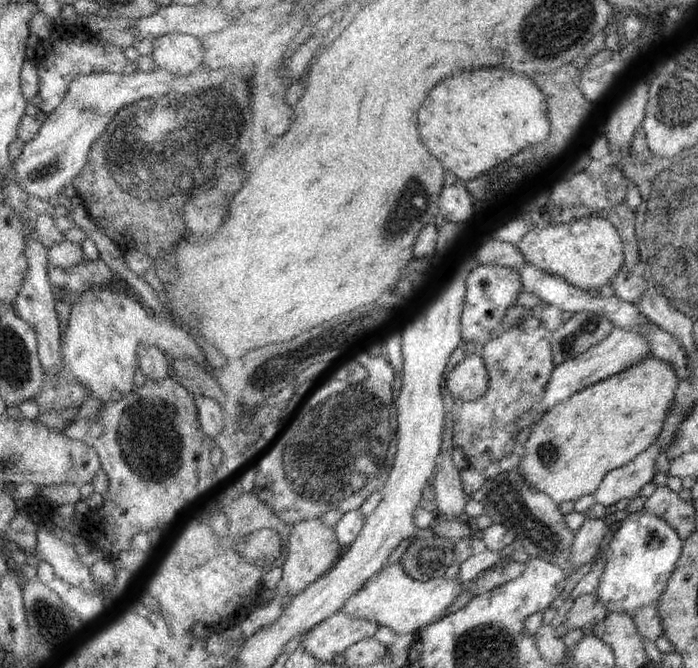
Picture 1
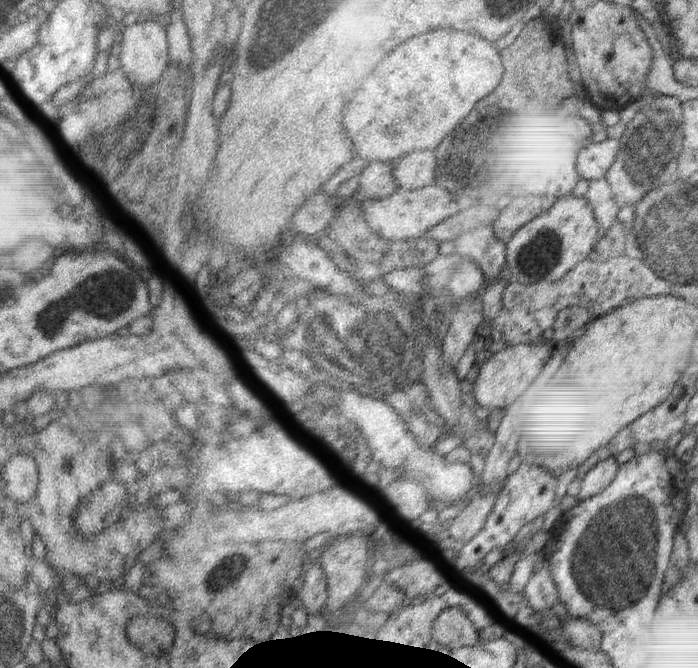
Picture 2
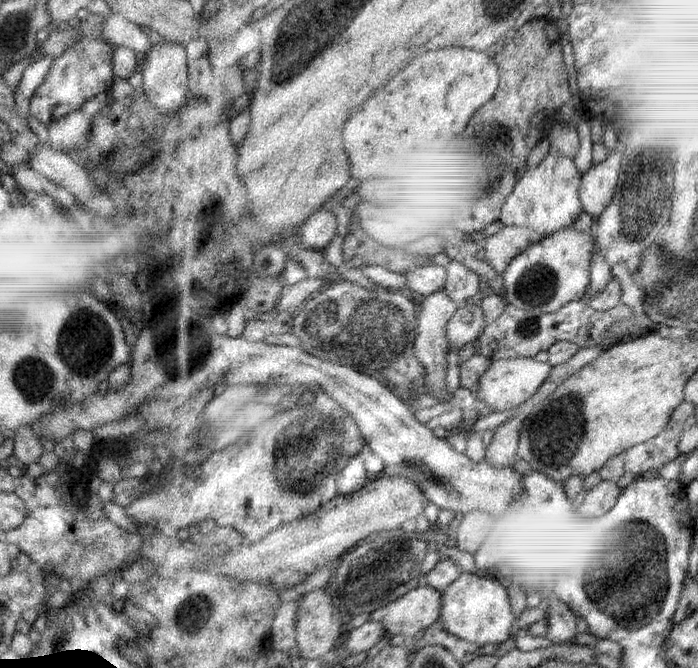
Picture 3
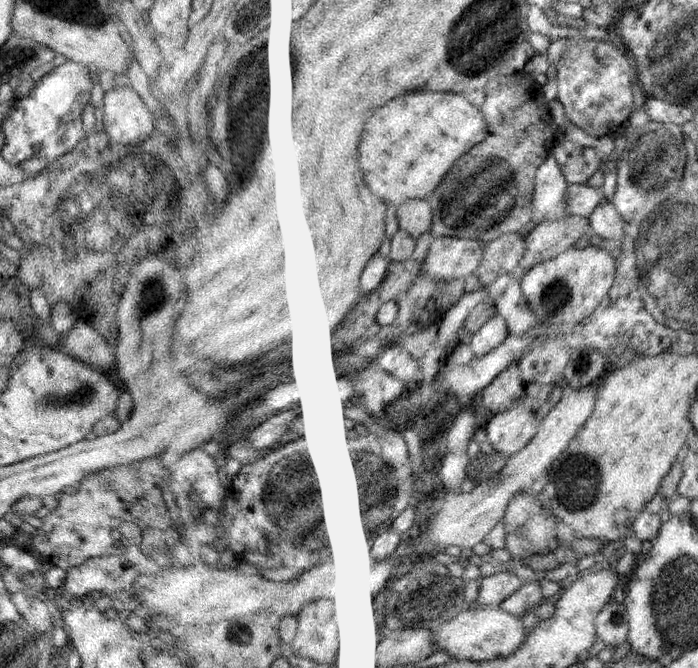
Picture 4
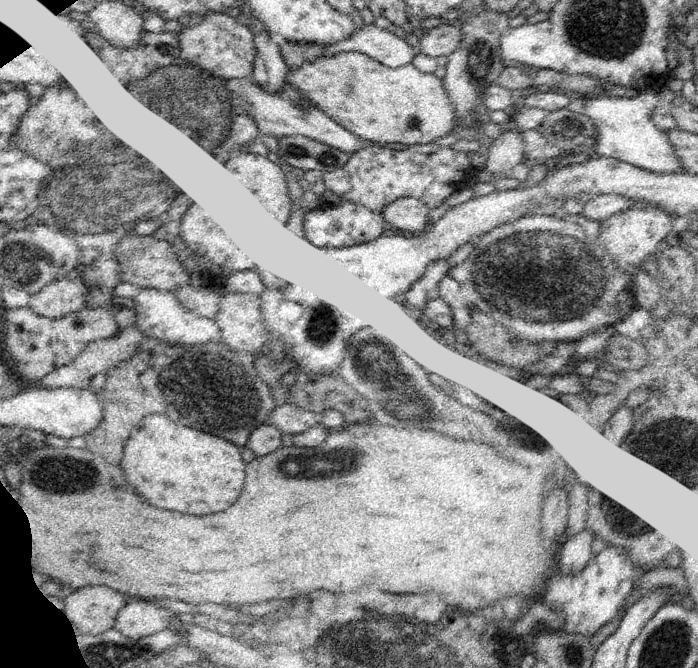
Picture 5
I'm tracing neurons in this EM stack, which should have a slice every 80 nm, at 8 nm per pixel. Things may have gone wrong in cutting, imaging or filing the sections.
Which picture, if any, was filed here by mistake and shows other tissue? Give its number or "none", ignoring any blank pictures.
none

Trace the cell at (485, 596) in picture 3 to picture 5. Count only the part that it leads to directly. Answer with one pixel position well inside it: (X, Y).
(626, 129)

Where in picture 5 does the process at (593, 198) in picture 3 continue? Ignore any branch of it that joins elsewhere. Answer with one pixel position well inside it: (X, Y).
(160, 314)

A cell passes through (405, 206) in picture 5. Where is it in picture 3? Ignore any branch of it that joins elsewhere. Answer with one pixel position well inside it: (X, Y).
(510, 383)

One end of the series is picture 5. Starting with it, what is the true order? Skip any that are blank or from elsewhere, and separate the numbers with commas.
5, 1, 4, 2, 3

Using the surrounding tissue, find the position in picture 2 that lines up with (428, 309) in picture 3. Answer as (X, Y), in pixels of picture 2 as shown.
(431, 306)

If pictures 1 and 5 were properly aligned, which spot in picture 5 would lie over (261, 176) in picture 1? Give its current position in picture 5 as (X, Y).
(370, 582)

